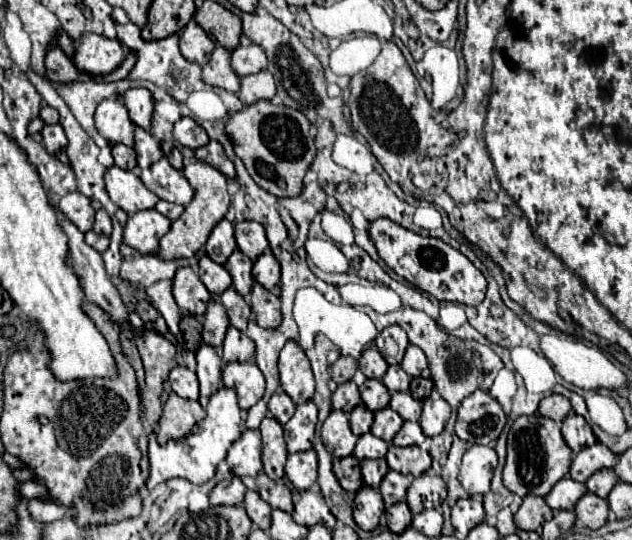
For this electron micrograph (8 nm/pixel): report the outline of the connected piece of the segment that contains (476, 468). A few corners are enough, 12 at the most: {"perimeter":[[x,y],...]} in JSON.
{"perimeter":[[491,446],[463,454],[459,482],[469,494],[487,494],[497,454]]}

